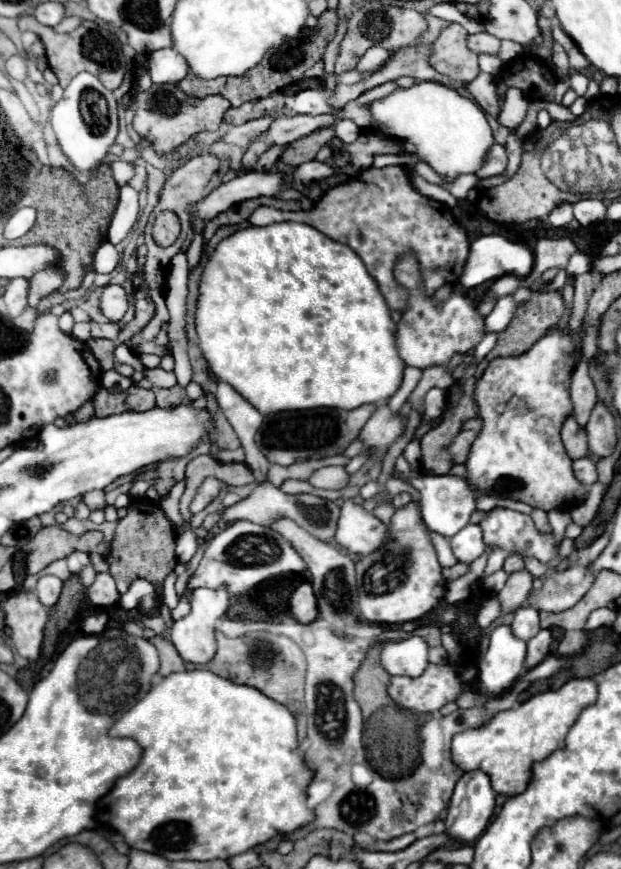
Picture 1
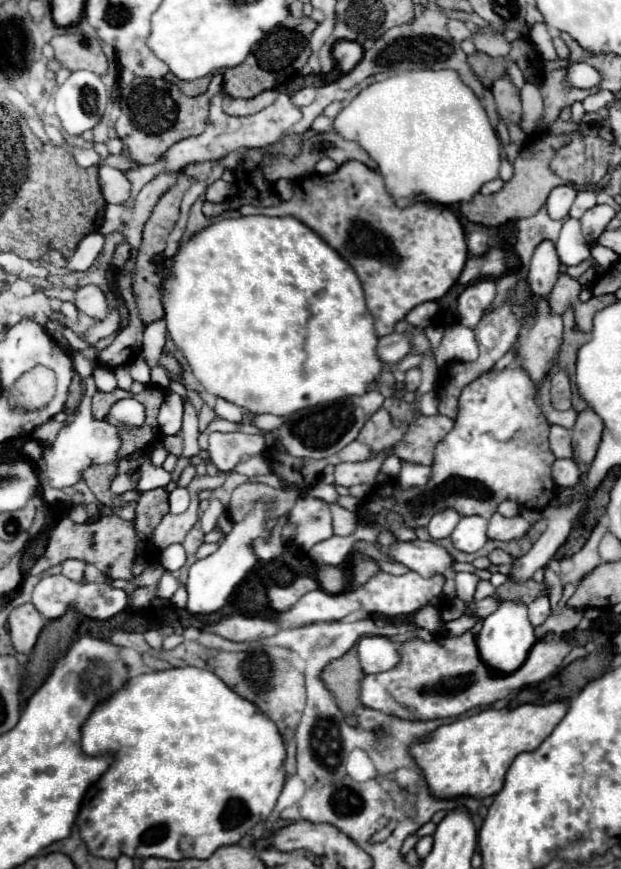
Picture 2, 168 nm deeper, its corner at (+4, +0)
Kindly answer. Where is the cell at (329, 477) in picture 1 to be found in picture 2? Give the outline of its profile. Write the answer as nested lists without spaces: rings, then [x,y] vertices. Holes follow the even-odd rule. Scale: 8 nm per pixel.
[[[384,451],[380,457],[368,459],[368,461],[360,461],[360,463],[340,463],[334,469],[334,485],[344,485],[344,487],[352,487],[358,483],[366,483],[372,485],[376,473],[380,471],[384,459],[390,455],[390,451]]]

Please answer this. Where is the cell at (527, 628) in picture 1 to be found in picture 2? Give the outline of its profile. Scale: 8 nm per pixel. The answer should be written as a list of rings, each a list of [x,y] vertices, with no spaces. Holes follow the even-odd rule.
[[[538,597],[538,599],[534,599],[534,601],[528,605],[528,619],[530,619],[530,623],[532,623],[534,627],[536,627],[536,625],[542,625],[548,615],[550,615],[548,597]]]

